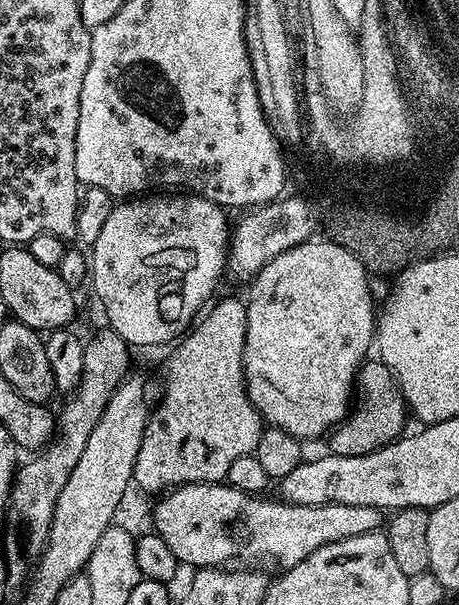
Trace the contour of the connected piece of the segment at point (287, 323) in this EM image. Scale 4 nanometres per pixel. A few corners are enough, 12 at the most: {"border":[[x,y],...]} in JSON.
{"border":[[308,240],[256,274],[243,374],[319,438],[377,338],[369,273]]}

